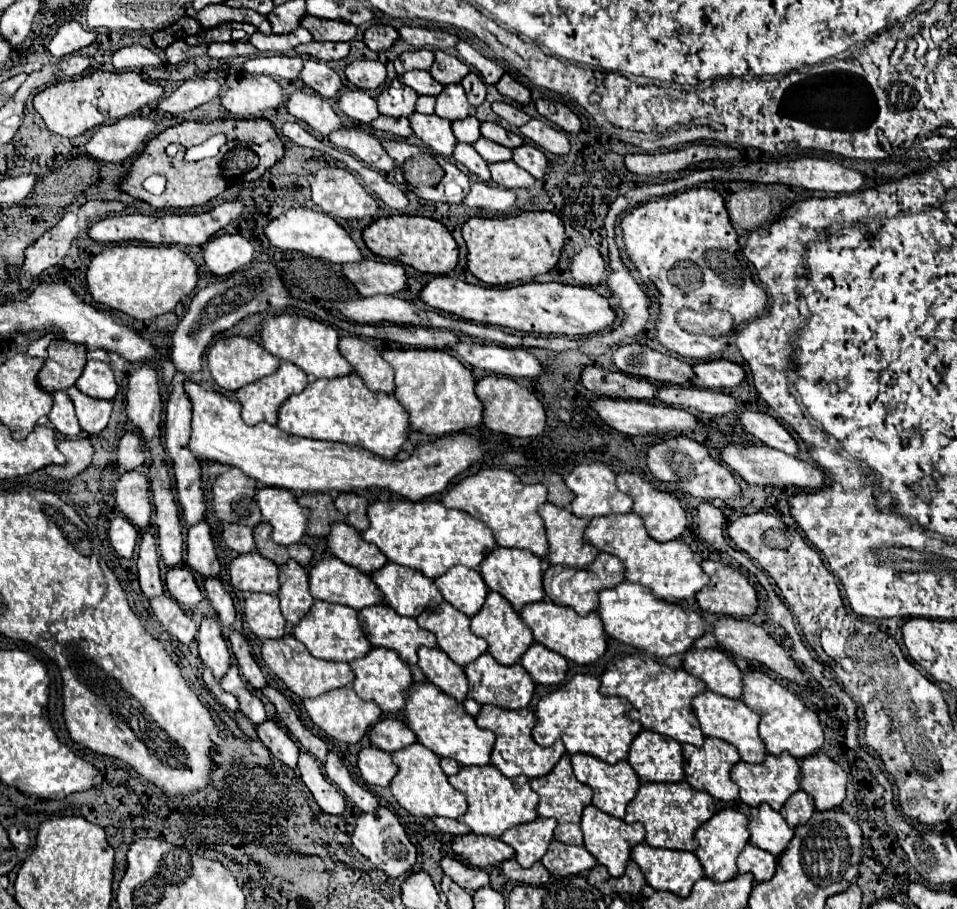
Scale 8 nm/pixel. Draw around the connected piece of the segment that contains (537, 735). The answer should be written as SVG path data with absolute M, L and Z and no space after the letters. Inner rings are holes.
M575 675L559 689L545 695L537 705L537 725L533 729L533 739L541 747L553 745L561 739L567 753L589 753L607 763L617 763L627 759L627 751L635 735L641 731L641 723L631 721L627 711L631 705L623 697L607 697L599 691L601 681L593 675Z

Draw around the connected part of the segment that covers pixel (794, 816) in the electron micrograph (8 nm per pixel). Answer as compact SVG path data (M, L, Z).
M797 791L781 809L781 815L789 823L789 827L797 827L807 823L813 811L815 811L815 805L811 803L811 795L807 795L805 791Z

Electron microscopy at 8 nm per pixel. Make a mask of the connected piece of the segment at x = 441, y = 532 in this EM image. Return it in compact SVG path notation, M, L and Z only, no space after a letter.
M375 501L369 505L367 517L371 527L363 533L365 541L377 545L389 561L417 569L431 579L441 577L453 565L479 569L483 557L497 547L495 537L485 523L465 511L447 509L439 501Z

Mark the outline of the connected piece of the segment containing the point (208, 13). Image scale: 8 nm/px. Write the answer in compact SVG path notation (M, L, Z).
M225 3L219 5L207 5L203 11L197 13L195 17L203 29L211 29L217 27L221 23L227 21L239 21L239 23L251 23L253 27L257 27L257 31L261 33L271 33L271 25L267 21L267 17L259 15L257 11L247 11L247 9L231 9Z

